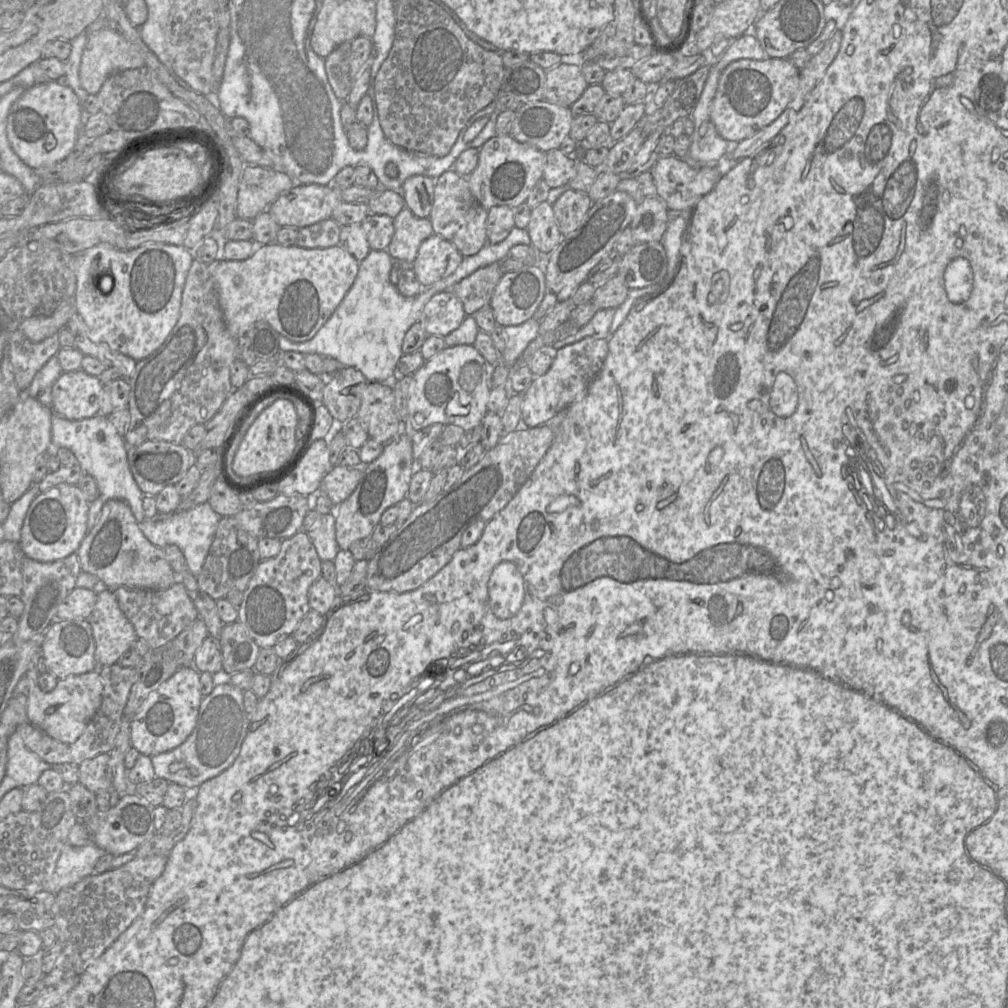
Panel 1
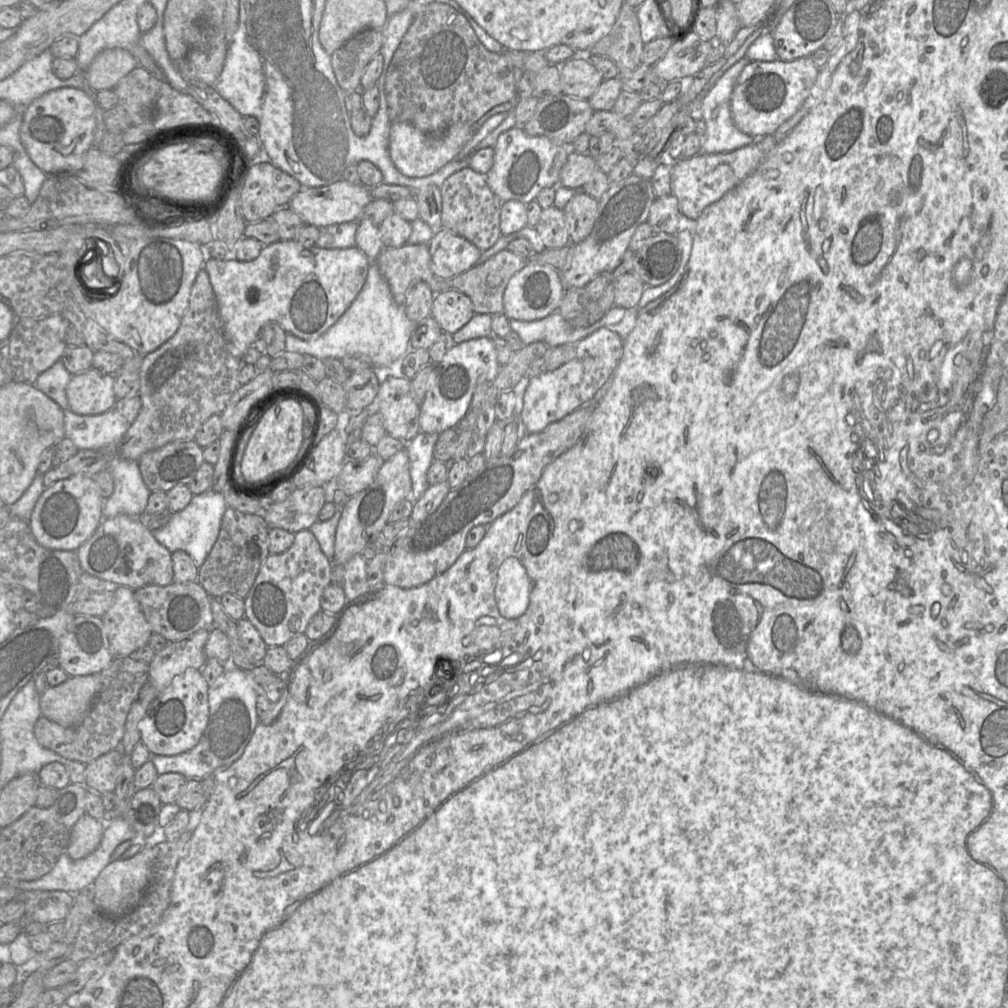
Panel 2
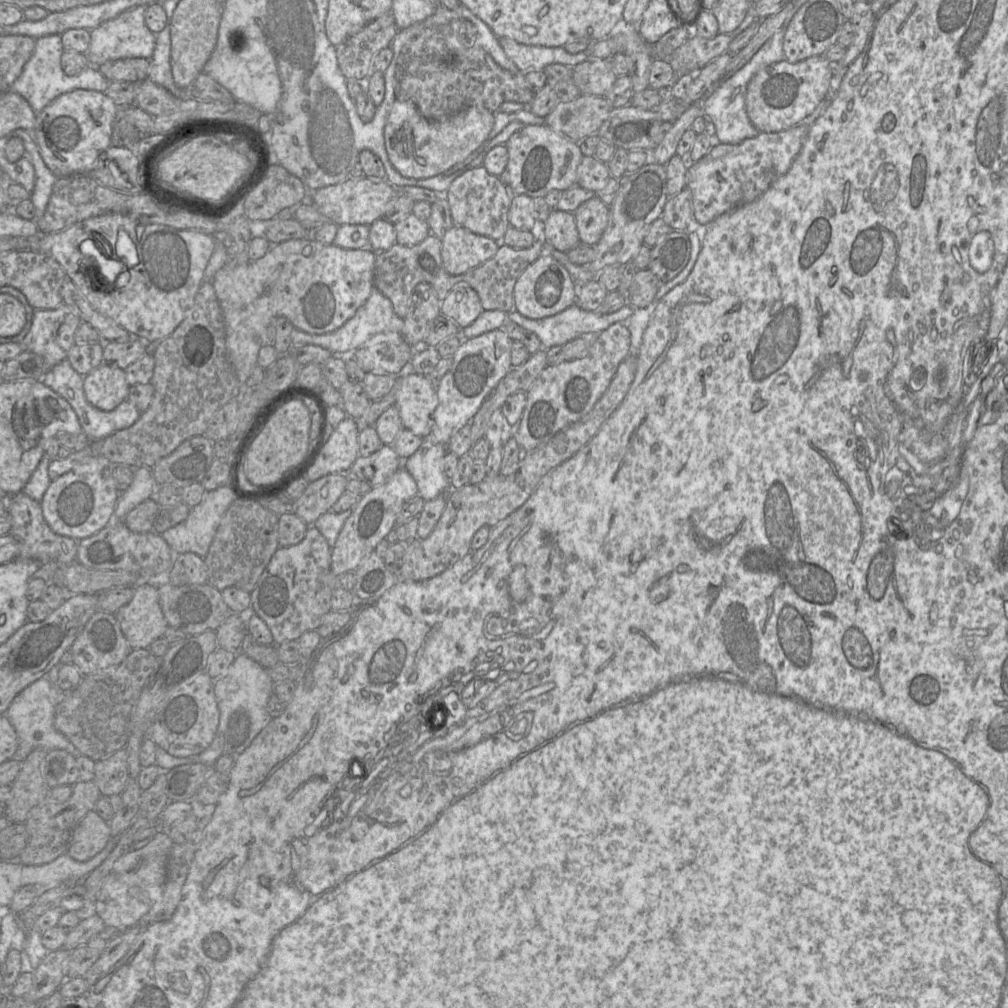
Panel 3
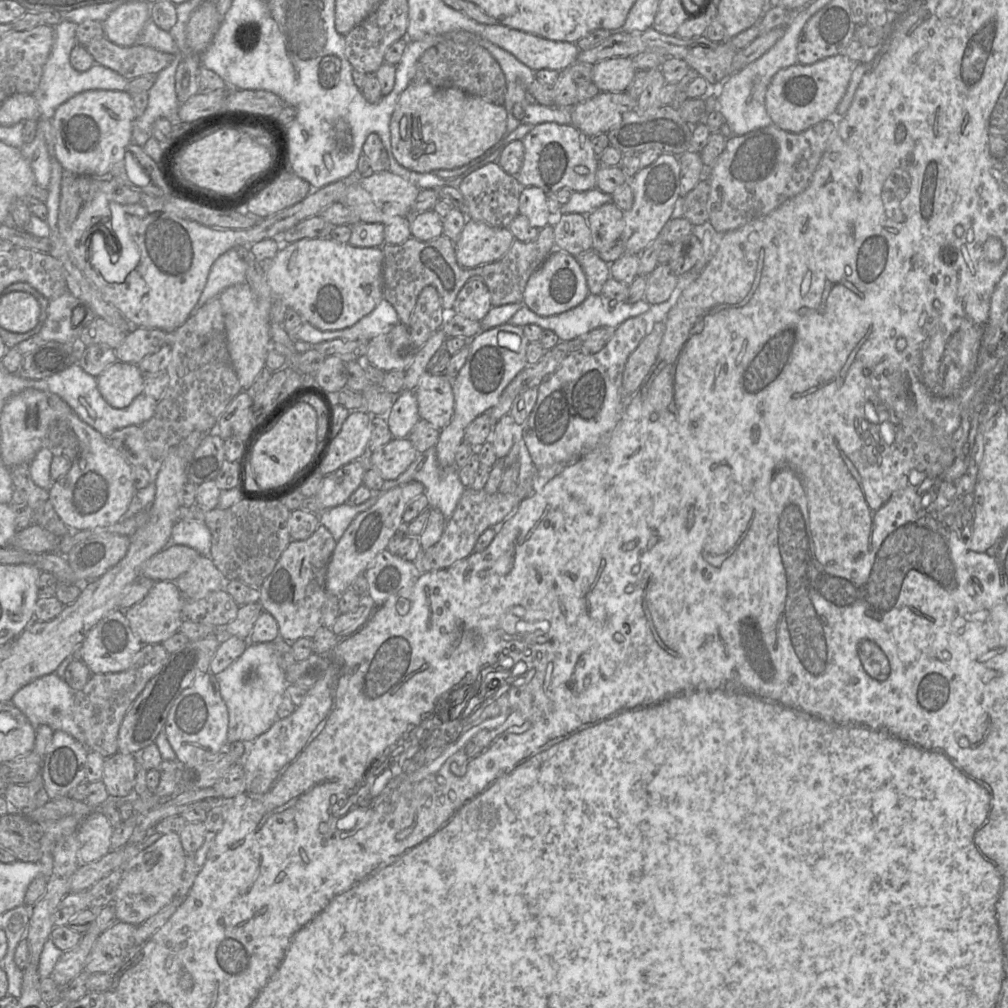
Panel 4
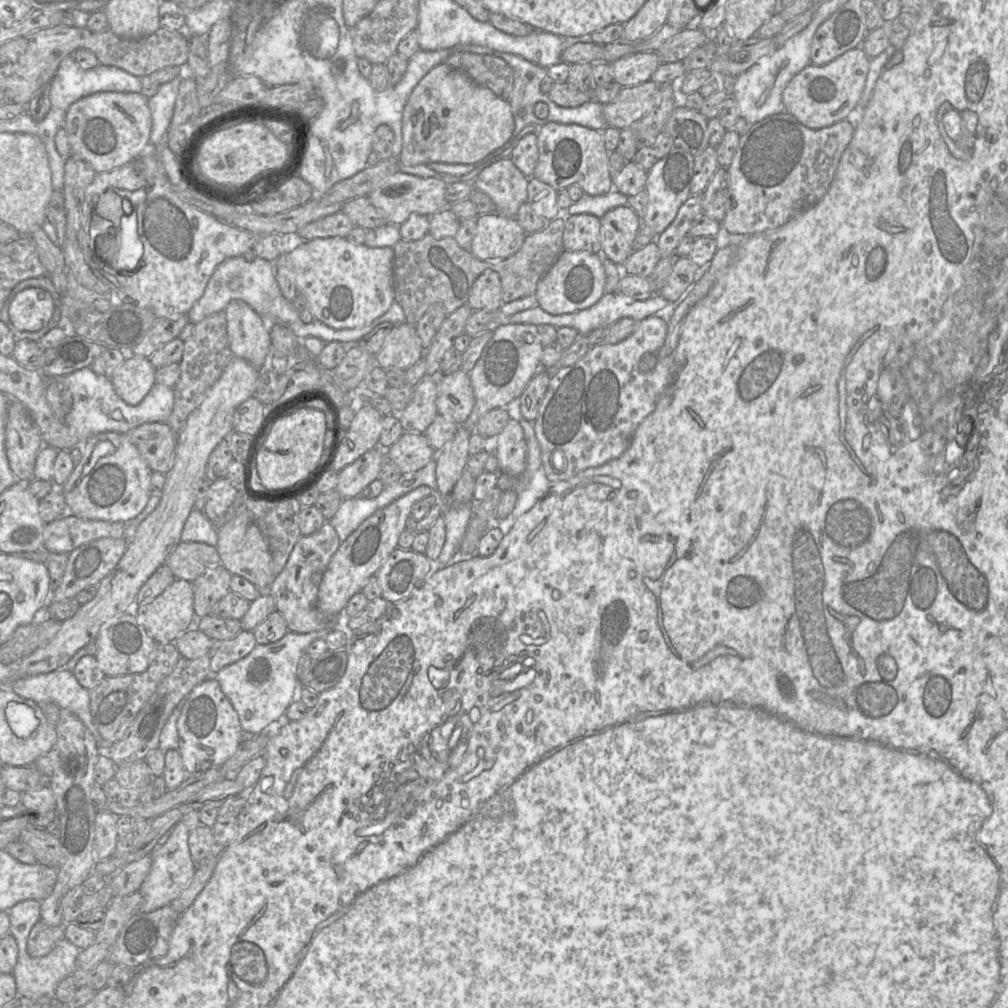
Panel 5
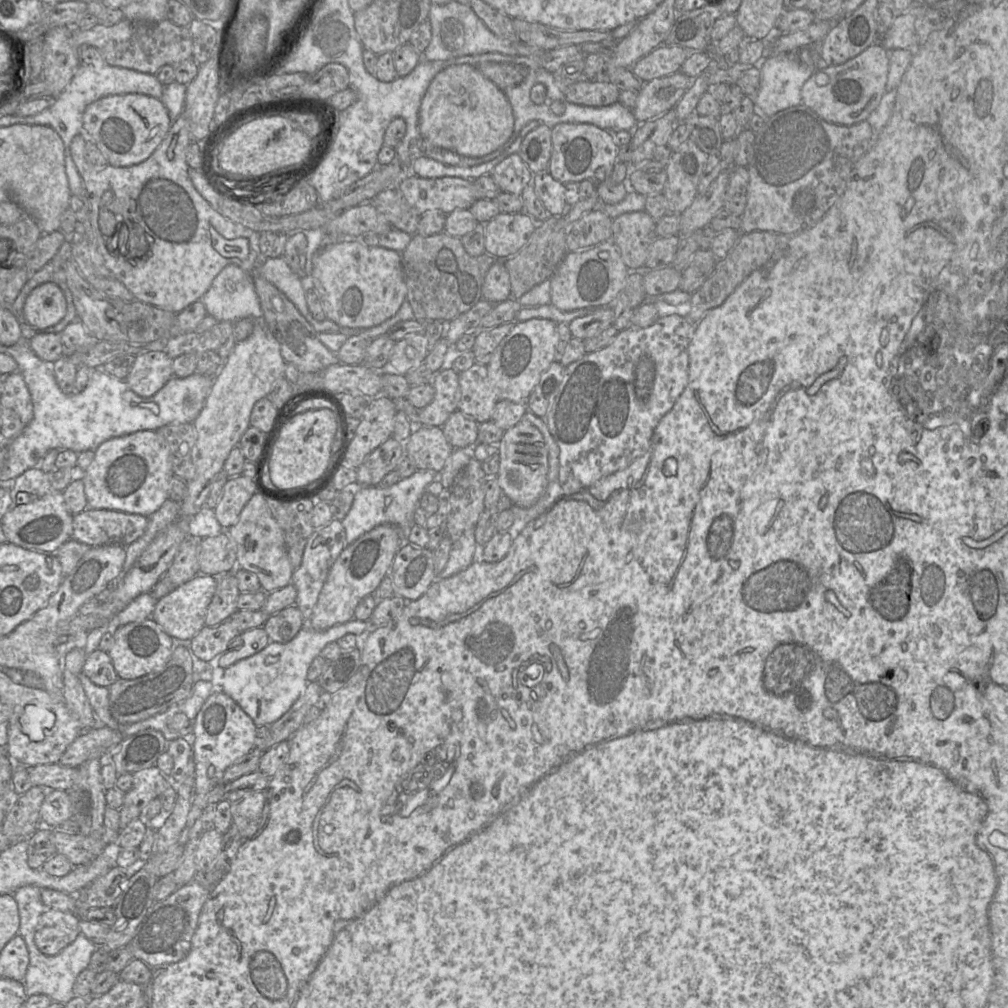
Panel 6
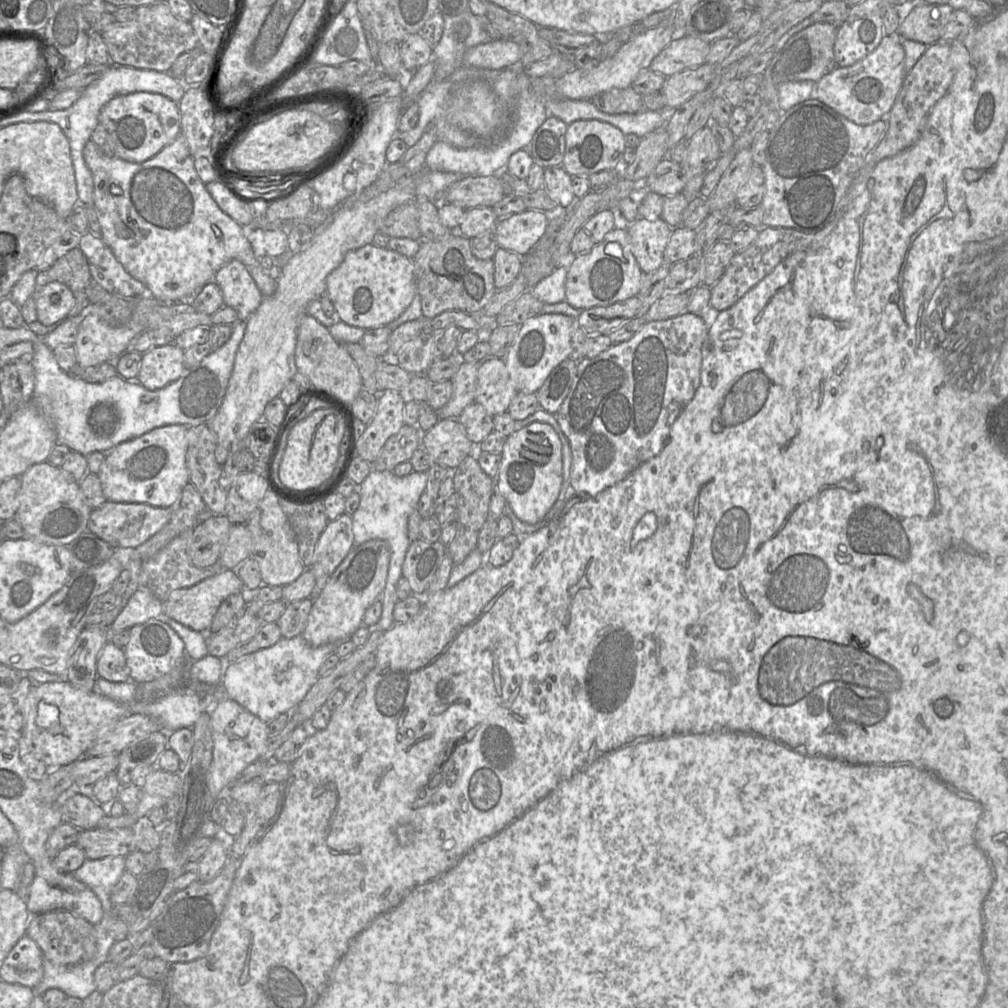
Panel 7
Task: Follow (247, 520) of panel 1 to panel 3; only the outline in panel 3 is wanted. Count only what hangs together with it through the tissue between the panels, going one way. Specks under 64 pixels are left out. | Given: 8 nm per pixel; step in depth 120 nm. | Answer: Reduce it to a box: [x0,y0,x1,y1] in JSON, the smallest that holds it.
[293,473,348,526]

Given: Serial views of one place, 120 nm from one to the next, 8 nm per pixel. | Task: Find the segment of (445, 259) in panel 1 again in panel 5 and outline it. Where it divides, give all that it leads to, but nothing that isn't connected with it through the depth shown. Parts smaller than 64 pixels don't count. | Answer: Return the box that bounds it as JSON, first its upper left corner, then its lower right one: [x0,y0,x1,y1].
[469,215,526,260]

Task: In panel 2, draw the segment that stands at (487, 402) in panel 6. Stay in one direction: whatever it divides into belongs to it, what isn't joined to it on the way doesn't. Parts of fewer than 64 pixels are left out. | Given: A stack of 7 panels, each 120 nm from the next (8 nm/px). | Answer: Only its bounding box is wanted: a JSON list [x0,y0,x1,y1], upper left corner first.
[374,379,421,443]

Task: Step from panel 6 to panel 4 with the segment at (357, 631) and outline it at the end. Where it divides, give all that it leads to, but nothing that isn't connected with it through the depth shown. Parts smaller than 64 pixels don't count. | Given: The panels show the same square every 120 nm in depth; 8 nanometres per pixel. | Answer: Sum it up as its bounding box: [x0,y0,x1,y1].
[215,644,288,743]

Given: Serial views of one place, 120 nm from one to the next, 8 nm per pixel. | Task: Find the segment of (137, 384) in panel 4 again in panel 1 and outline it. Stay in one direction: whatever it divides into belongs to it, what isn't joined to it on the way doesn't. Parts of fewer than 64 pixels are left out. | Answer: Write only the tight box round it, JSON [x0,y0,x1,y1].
[52,370,103,420]

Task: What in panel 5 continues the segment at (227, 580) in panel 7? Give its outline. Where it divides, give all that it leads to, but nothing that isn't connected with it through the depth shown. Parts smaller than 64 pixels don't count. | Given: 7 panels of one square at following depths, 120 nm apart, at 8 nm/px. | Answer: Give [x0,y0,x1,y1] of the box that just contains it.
[125,579,195,644]

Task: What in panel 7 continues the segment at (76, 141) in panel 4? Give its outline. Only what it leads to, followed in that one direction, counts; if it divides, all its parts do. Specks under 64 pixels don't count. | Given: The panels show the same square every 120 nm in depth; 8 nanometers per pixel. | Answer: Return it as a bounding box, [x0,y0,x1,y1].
[101,92,180,163]

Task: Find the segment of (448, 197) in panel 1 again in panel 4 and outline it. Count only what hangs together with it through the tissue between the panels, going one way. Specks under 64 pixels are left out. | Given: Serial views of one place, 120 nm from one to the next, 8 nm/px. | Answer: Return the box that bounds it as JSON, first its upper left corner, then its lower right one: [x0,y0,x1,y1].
[458,162,523,227]

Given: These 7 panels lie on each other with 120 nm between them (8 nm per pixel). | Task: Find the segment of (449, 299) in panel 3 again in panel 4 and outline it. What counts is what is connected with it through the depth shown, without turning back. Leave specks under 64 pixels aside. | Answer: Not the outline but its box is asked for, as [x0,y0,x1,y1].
[452,278,492,320]

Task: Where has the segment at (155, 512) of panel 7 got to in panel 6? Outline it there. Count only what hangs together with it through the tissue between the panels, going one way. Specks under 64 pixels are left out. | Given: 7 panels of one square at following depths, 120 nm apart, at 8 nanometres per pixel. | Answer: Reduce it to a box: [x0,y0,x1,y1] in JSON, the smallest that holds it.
[71,509,147,546]

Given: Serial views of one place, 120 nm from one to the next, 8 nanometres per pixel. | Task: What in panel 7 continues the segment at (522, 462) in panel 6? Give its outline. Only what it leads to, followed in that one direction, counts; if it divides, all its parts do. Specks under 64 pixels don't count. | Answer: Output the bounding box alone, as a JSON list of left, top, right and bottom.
[495,422,562,522]

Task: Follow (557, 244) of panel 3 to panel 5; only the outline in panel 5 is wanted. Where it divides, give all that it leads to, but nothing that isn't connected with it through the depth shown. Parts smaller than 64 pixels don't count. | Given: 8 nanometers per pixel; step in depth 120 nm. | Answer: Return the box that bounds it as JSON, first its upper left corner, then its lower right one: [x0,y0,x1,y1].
[562,214,601,253]

